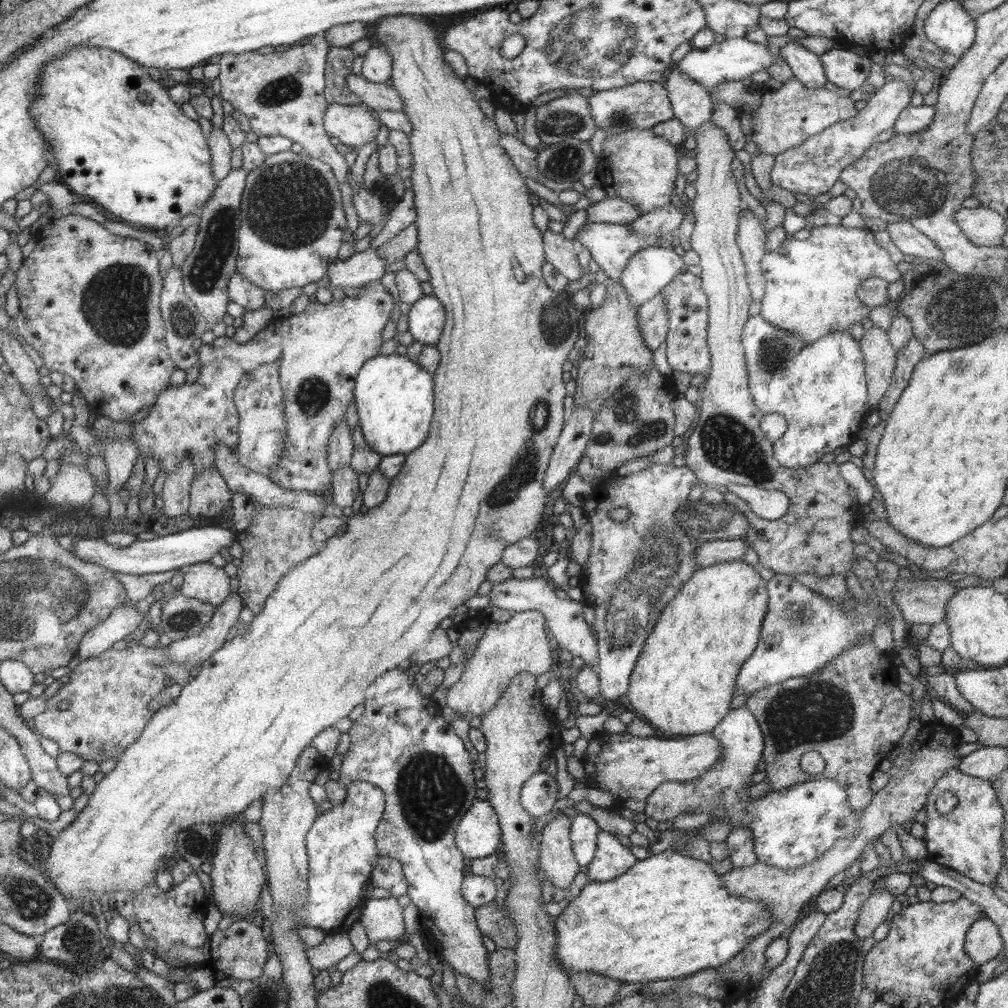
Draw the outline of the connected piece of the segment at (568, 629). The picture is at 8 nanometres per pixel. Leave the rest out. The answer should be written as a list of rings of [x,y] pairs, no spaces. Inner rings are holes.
[[[532,577],[526,579],[509,578],[506,582],[493,584],[490,592],[489,607],[495,606],[504,610],[521,612],[527,610],[540,611],[545,616],[547,630],[553,645],[556,648],[569,650],[574,657],[579,656],[584,660],[584,666],[596,666],[598,662],[599,646],[596,646],[596,638],[592,634],[592,628],[584,622],[582,616],[582,604],[580,601],[570,600],[570,597],[558,598],[556,589],[548,579]]]

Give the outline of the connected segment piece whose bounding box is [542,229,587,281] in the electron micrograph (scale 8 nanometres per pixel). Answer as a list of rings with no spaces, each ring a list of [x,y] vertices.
[[[550,229],[542,234],[542,240],[545,262],[555,266],[569,281],[576,281],[587,272],[578,261],[579,247],[574,240]]]

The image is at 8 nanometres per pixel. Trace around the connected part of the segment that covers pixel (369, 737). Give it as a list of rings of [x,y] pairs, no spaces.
[[[394,669],[379,676],[366,690],[364,706],[365,711],[361,714],[360,718],[354,721],[352,727],[347,732],[351,743],[348,752],[344,754],[342,758],[342,765],[340,766],[339,772],[340,778],[338,778],[336,782],[328,780],[328,782],[324,784],[324,788],[326,788],[326,793],[328,795],[328,801],[330,801],[332,806],[342,804],[346,795],[346,787],[348,787],[348,784],[354,783],[354,781],[370,782],[386,792],[386,810],[383,813],[383,820],[378,824],[374,839],[376,839],[380,856],[398,860],[403,867],[404,876],[410,883],[407,895],[412,899],[414,906],[419,908],[418,912],[420,913],[420,923],[422,925],[420,930],[422,930],[423,941],[429,943],[429,950],[432,952],[437,950],[438,946],[441,946],[442,950],[439,956],[443,958],[442,962],[448,962],[455,973],[466,974],[468,978],[472,978],[474,982],[478,982],[485,990],[486,988],[489,989],[489,979],[492,978],[493,975],[490,969],[490,963],[488,962],[490,954],[482,941],[481,932],[476,923],[476,908],[463,897],[463,894],[460,894],[460,886],[463,886],[463,880],[465,879],[464,872],[462,872],[462,870],[464,870],[464,862],[462,862],[462,860],[464,860],[464,855],[462,851],[456,848],[456,844],[454,844],[454,828],[459,827],[459,823],[467,815],[467,811],[471,809],[476,802],[476,786],[474,786],[474,772],[472,772],[472,756],[470,756],[470,752],[466,752],[466,748],[464,748],[460,736],[456,736],[454,727],[450,726],[450,724],[442,718],[442,710],[430,700],[430,696],[426,698],[426,696],[420,692],[420,688],[418,688],[414,676],[408,673],[406,669]]]

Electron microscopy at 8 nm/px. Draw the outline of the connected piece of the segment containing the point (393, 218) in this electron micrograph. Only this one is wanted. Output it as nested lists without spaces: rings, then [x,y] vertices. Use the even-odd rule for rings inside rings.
[[[411,188],[405,190],[403,196],[389,212],[389,217],[383,229],[377,234],[374,241],[372,241],[374,246],[382,246],[385,242],[394,238],[399,232],[402,232],[404,228],[415,222],[415,218],[417,217],[414,208],[415,194]]]

